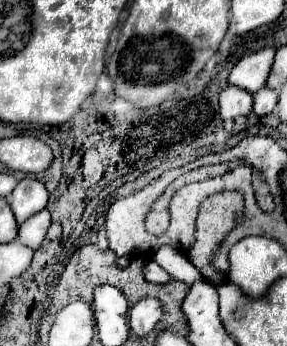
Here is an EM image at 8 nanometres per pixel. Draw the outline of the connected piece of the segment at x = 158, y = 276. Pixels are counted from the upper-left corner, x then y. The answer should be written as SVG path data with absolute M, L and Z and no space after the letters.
M147 261L147 265L145 265L145 279L151 281L151 283L159 283L159 285L165 285L165 283L173 281L171 275L165 269L161 269L155 261Z

